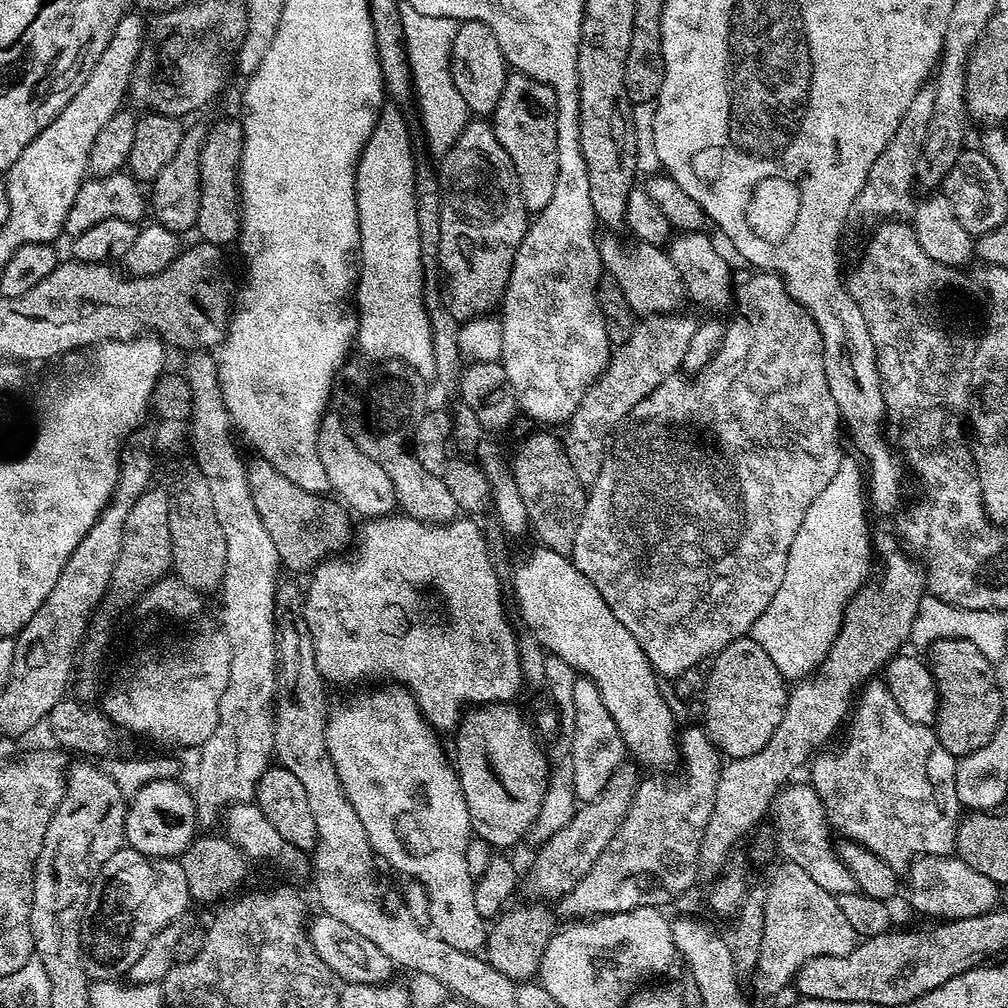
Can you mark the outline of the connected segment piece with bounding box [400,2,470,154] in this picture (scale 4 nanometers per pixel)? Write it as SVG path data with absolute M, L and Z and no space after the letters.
M407 2L401 3L400 10L405 50L412 66L414 99L420 107L420 124L424 127L424 136L429 146L443 154L470 123L470 111L452 77L452 47L461 21L445 16L418 14L418 10L414 10L414 6Z

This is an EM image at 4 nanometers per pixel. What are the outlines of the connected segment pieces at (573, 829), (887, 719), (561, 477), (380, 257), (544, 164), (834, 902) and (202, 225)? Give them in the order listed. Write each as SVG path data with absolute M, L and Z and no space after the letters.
M632 762L621 764L618 770L606 782L606 790L596 800L589 800L583 806L575 809L575 815L571 822L554 835L547 837L540 848L540 853L532 860L528 868L528 877L523 877L522 892L525 892L527 899L532 902L558 902L586 874L590 874L590 868L598 858L602 858L602 850L610 846L614 834L622 826L626 814L632 805L632 799L636 796L636 789L639 788L642 779L637 765Z
M873 683L864 684L858 692L844 745L833 756L828 750L821 751L810 764L810 783L822 802L828 827L833 833L841 832L843 839L866 846L866 850L897 870L907 869L917 856L951 857L956 846L956 827L962 819L956 789L957 757L949 754L929 725L910 722L898 710L894 694L884 683Z
M538 431L521 442L510 471L526 506L531 534L540 539L537 541L543 547L568 554L574 546L574 534L578 534L578 522L584 513L586 488L578 482L578 474L574 474L574 466L570 466L563 443L548 433L551 431Z
M381 111L374 130L356 164L356 205L360 254L358 279L354 289L354 304L358 309L355 343L372 362L400 360L415 372L428 378L433 375L434 351L431 341L430 318L424 305L423 266L418 244L418 225L415 213L415 184L418 165L412 161L412 136L400 112Z
M521 72L507 77L501 98L490 116L490 123L498 142L510 154L522 194L522 202L529 213L541 212L554 194L554 178L558 178L558 114L554 90Z
M781 863L772 885L765 894L765 930L762 934L756 988L764 996L772 996L793 983L794 977L807 960L819 956L850 954L858 943L854 927L846 922L837 897L830 895L802 866Z
M239 119L220 120L207 129L200 154L200 201L195 231L206 244L225 246L240 234L240 185L238 169L244 145L244 126Z

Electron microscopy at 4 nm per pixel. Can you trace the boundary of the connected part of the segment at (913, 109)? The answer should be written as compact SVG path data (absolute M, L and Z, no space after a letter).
M925 86L918 90L914 96L914 102L910 102L910 110L902 118L894 138L878 154L878 162L870 166L870 174L866 174L866 186L858 194L858 198L852 207L852 216L860 220L879 221L881 218L892 218L908 204L908 195L916 184L916 171L918 170L918 158L922 154L922 146L926 142L926 134L930 122L934 118L934 100L936 89Z

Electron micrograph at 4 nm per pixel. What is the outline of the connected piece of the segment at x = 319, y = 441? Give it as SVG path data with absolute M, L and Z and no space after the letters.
M326 414L320 420L320 429L316 431L316 445L318 458L322 458L322 466L326 470L328 487L333 493L337 492L335 495L345 509L353 513L356 511L360 518L375 518L387 516L397 507L394 482L390 482L386 470L382 470L382 466L374 462L374 458L366 458L366 454L362 454L362 450L358 450L358 446L350 442L339 415Z

